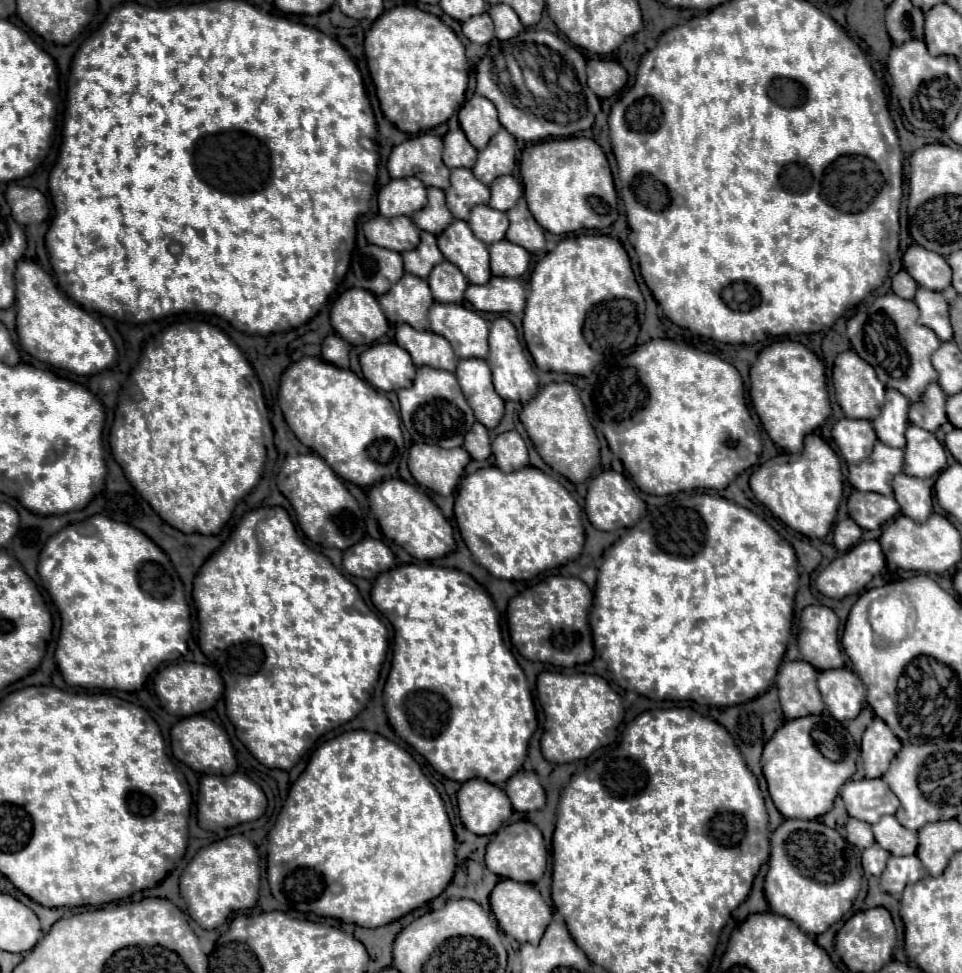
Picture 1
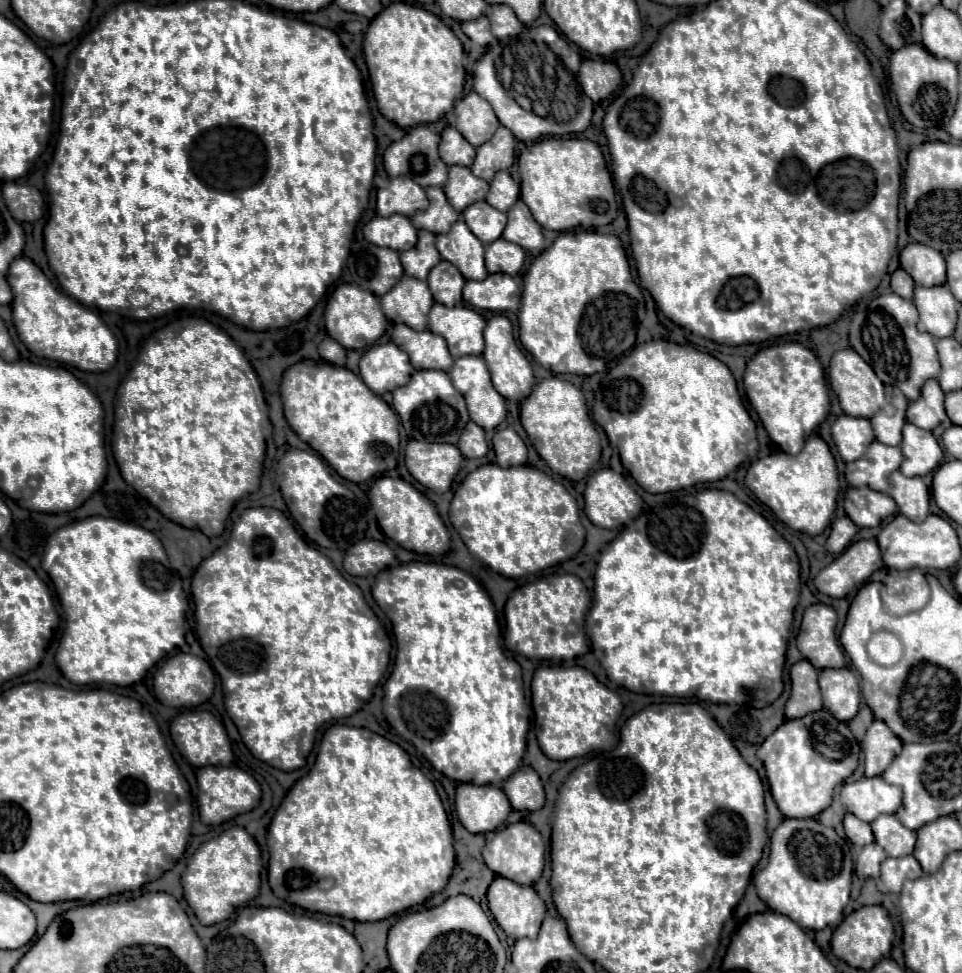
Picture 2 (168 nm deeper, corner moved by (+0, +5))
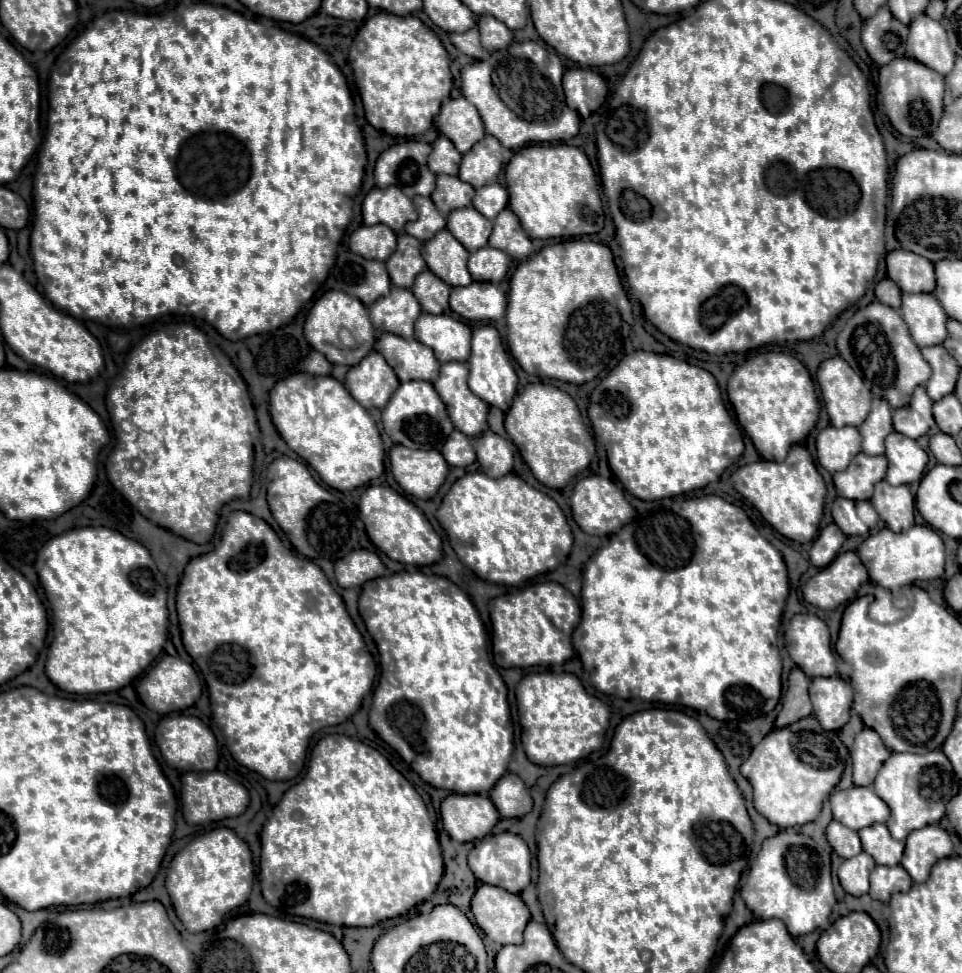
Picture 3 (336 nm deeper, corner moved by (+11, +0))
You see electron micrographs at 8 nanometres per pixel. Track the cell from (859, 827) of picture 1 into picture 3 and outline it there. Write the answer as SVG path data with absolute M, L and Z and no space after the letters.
M831 820L827 830L825 830L827 842L829 846L841 856L841 858L853 858L855 854L861 852L861 842L859 842L859 834L843 824L839 824L837 820Z

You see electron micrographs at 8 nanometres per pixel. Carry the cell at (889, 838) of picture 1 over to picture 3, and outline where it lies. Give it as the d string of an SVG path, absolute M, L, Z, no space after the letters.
M873 824L867 826L859 832L863 850L867 854L871 854L875 858L875 864L885 864L885 866L897 866L901 856L903 856L903 848L905 842L895 840L885 824Z

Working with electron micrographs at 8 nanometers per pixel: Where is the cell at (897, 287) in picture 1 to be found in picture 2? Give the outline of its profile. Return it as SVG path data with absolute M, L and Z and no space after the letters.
M896 269L890 277L890 287L894 293L898 293L904 299L912 299L912 291L914 291L914 279L904 271L904 269Z

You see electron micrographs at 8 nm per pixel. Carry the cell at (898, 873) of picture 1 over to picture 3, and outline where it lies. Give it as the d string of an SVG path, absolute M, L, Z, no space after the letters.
M875 866L871 872L869 896L879 902L889 902L891 894L907 892L913 880L903 866Z

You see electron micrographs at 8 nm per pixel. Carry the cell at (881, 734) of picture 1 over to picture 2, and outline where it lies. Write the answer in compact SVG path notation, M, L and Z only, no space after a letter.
M876 719L866 731L862 751L866 777L876 777L882 775L890 761L902 751L902 741L894 733L890 733L890 727L884 721Z

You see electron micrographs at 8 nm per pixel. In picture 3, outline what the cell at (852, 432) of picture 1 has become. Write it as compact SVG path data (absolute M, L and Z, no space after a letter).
M827 426L817 434L817 460L819 464L833 472L845 470L855 458L855 454L861 452L861 434L853 426Z

